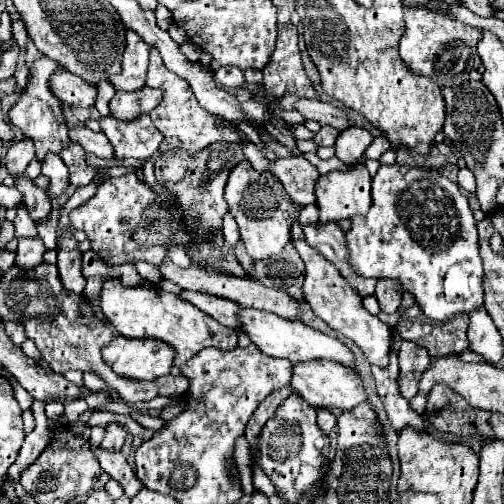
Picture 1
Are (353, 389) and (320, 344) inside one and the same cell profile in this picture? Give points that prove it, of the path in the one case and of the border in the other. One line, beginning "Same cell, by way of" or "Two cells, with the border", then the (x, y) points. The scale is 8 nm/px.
Two cells, with the border (294, 365), (300, 363), (311, 363), (314, 361), (321, 360), (332, 360), (332, 363), (342, 364), (349, 370), (355, 371)

